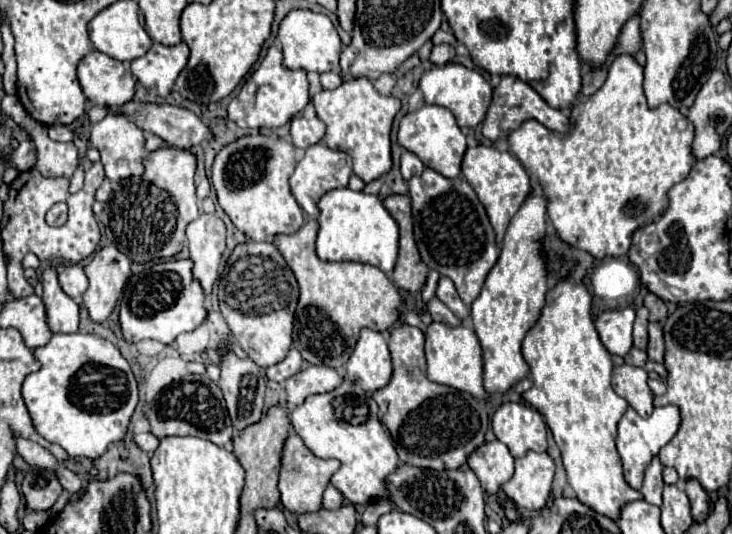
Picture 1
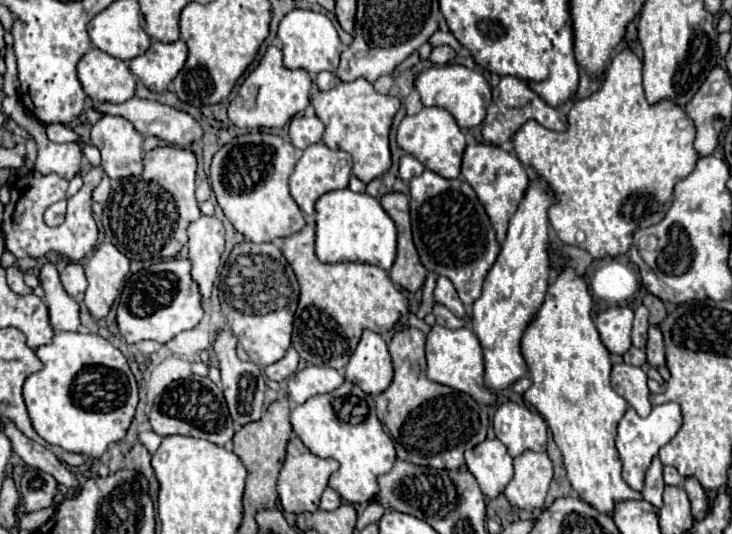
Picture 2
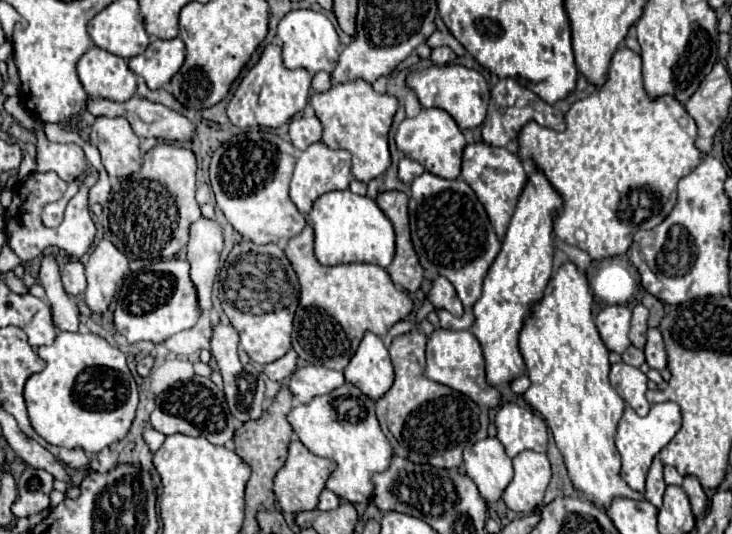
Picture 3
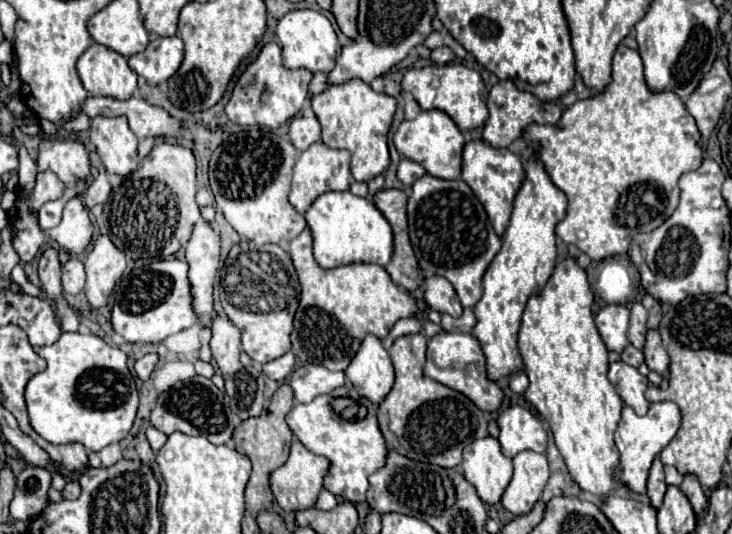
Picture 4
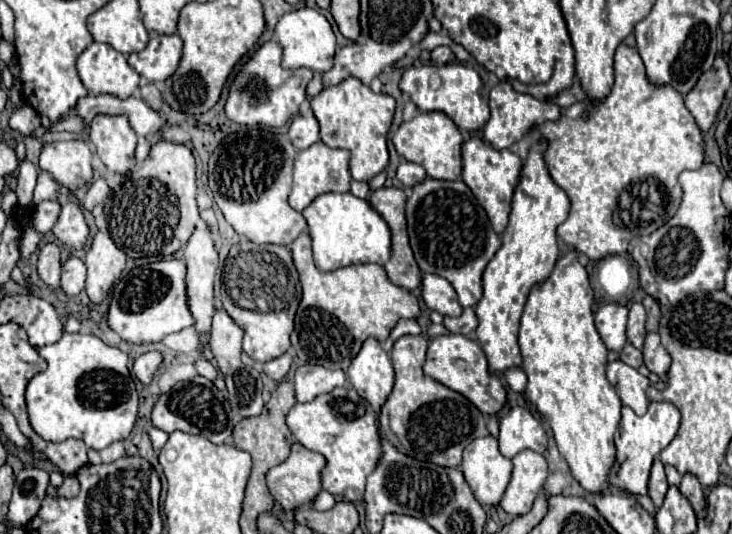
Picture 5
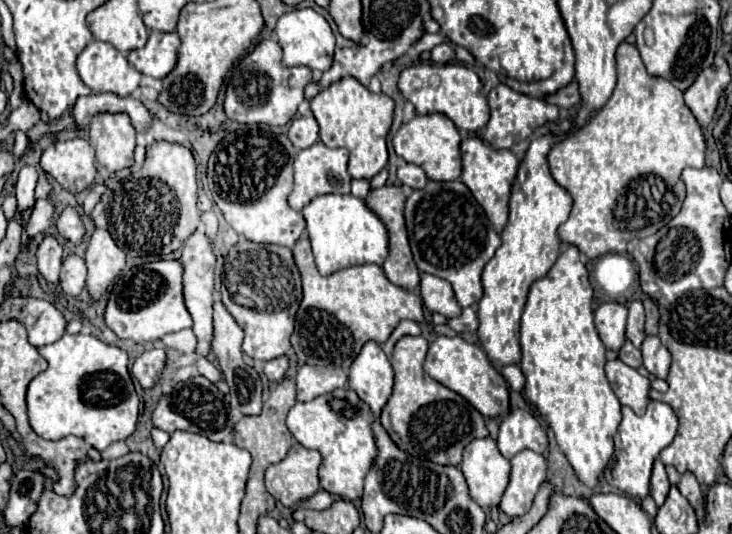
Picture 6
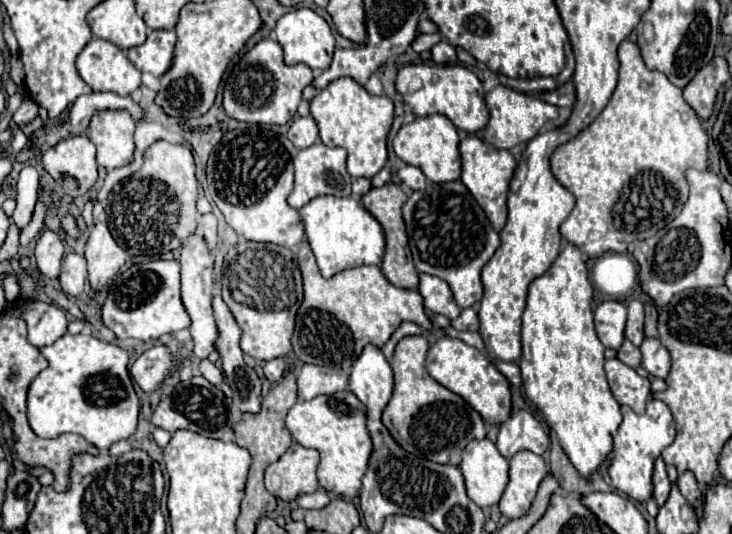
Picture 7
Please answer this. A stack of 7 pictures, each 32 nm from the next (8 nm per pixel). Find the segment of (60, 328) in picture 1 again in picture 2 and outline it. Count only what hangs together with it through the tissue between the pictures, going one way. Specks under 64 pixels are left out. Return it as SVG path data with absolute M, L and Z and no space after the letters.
M50 262L40 272L40 284L44 288L44 300L48 304L50 326L54 332L76 332L80 326L78 320L78 304L64 292L58 270Z

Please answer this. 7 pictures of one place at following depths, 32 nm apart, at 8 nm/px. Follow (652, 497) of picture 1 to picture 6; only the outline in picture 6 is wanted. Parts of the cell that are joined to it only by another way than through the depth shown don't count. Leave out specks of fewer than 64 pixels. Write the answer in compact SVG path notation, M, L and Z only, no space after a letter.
M656 458L654 468L652 468L652 478L650 478L650 496L654 498L658 508L664 504L664 500L668 496L668 488L670 488L670 482L664 472L664 464L660 458Z

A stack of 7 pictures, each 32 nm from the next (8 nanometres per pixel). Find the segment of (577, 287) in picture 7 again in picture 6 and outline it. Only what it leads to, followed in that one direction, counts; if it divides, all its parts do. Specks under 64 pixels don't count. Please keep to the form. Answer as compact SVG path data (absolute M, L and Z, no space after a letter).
M568 246L552 270L532 284L522 314L520 348L520 368L526 376L524 396L554 430L556 442L576 478L584 486L596 488L612 460L612 436L618 430L622 414L620 400L604 374L606 348L594 328L592 286L576 246Z

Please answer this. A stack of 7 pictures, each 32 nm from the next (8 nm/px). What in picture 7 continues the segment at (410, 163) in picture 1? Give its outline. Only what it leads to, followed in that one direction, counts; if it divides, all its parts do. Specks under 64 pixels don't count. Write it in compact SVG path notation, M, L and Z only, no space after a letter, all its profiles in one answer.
M402 166L400 170L398 170L398 178L402 180L402 184L406 186L406 188L410 188L410 190L420 190L420 188L424 188L426 186L426 176L424 176L424 172L420 170L420 168L416 168L416 166Z

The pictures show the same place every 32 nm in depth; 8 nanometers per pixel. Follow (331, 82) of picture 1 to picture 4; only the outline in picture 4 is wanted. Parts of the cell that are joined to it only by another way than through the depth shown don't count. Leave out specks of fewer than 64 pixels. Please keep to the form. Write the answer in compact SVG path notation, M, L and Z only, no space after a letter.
M316 72L316 74L314 74L314 80L310 82L310 94L320 94L320 92L324 92L328 86L330 86L330 84L328 84L326 74L324 74L324 72Z

